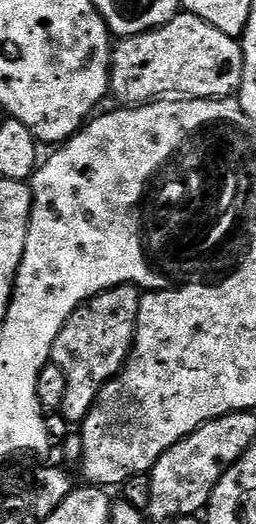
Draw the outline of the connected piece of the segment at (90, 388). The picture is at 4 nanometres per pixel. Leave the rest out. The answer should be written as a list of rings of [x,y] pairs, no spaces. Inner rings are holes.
[[[117,285],[85,301],[64,323],[50,352],[51,362],[64,371],[64,380],[68,382],[61,416],[66,416],[74,423],[81,423],[102,388],[126,366],[130,348],[134,346],[141,302],[142,293],[137,285]]]

